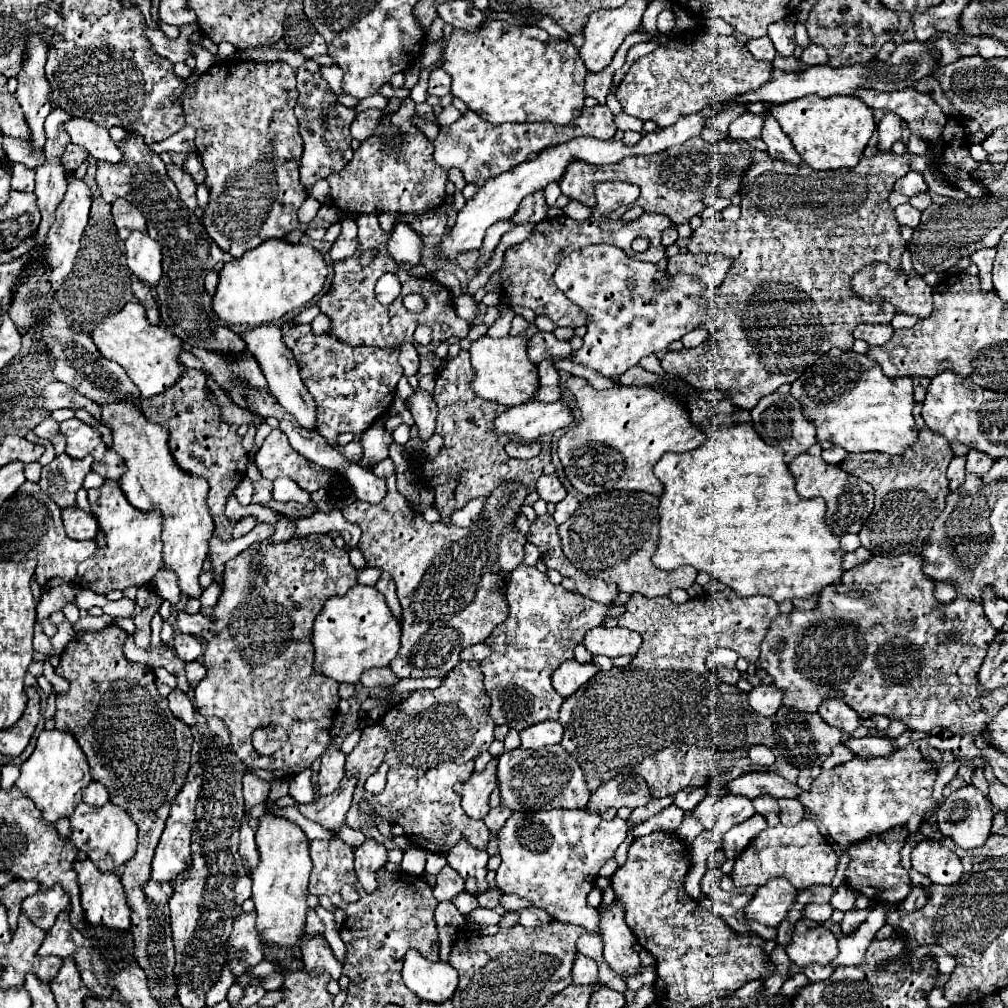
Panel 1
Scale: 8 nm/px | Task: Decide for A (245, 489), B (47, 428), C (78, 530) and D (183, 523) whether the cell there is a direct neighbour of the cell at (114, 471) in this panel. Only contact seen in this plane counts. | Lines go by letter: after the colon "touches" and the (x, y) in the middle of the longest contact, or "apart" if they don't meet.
A: apart
B: apart
C: apart
D: touches (122, 460)

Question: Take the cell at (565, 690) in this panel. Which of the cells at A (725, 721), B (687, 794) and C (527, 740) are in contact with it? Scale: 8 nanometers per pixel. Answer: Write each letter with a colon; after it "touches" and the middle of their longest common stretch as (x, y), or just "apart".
A: touches (581, 686)
B: apart
C: apart

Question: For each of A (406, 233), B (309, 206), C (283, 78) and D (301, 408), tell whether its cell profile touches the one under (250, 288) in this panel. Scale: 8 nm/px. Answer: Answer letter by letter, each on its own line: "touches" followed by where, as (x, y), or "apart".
A: apart
B: apart
C: touches (258, 245)
D: touches (260, 324)

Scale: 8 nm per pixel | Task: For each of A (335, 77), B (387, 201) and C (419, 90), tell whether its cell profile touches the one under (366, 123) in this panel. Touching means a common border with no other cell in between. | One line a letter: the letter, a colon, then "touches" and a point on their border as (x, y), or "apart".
A: apart
B: touches (374, 129)
C: apart

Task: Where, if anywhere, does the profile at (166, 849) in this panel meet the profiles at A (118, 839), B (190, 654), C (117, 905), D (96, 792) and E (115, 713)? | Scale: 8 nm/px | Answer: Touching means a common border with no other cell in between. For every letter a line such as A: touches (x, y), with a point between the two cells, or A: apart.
A: apart
B: apart
C: apart
D: apart
E: touches (166, 821)

